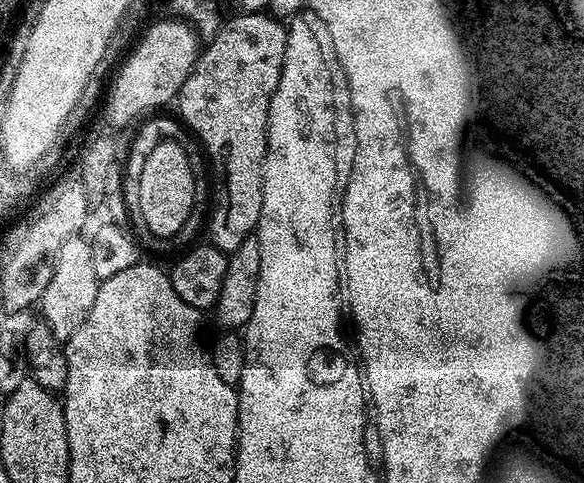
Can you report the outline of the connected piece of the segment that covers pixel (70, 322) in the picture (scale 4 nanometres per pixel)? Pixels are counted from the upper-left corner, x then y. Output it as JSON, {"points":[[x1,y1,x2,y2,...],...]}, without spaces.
{"points":[[74,235,65,240,56,253,52,254,53,270,48,270,45,286,41,292,40,316,49,325,49,330,57,336,58,342,64,343,83,323,95,303,99,278,91,260,91,247,88,240,81,235]]}

